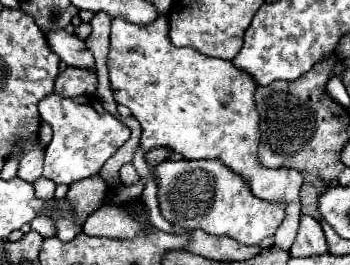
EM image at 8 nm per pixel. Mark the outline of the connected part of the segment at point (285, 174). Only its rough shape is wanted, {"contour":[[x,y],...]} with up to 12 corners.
{"contour":[[168,17],[112,21],[110,89],[142,149],[220,159],[286,205],[302,175],[258,157],[256,81],[174,47]]}

